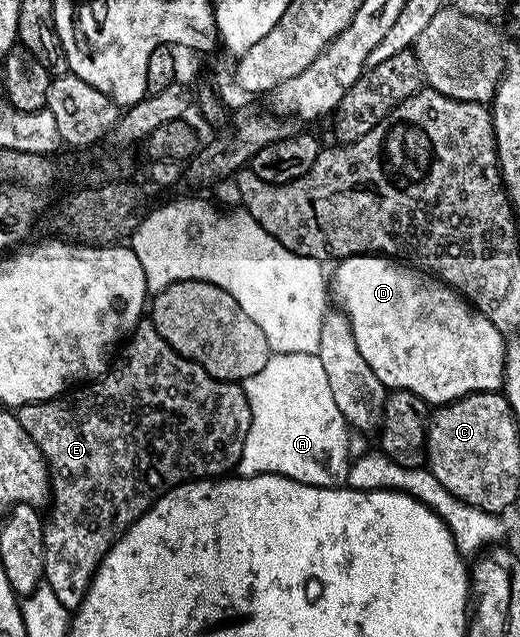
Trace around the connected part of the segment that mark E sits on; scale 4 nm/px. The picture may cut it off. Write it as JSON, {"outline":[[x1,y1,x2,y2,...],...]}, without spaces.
{"outline":[[149,319,139,321,128,340,121,346,120,352,113,358,110,368,102,374,97,383,90,383,85,387,67,391,61,397,54,397,51,401,33,401,31,405,17,406,16,412,20,427,24,427,24,431,28,431,28,435,32,435,32,443,36,443,36,447,40,447,50,475,52,504,49,506,51,509,50,517,48,513,48,524,42,530,44,551,46,552,46,562,42,572,44,584,52,587,56,599,60,599,60,603,64,603,64,607,71,611,77,611,82,606,82,596,88,591,90,581,94,578,94,572,97,571,98,564,104,559,106,552,138,520,140,515,144,515,165,495,168,489,172,489,176,485,183,485,186,481,218,479,229,474,232,467,237,466,240,455,244,451,244,439,248,439,248,427,252,419,252,411,248,407,248,399,241,384,217,381,212,375,208,375,208,371,204,371,204,367,179,355,162,338,160,331,156,331,156,327]]}

